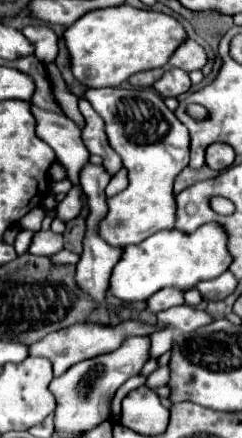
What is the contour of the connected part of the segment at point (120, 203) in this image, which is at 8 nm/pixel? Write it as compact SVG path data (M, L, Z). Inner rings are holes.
M86 89L84 97L104 119L108 143L120 155L129 177L129 185L122 193L106 199L108 213L98 225L100 237L112 247L126 247L144 241L156 231L172 229L176 223L174 177L190 159L186 125L176 119L154 89Z

